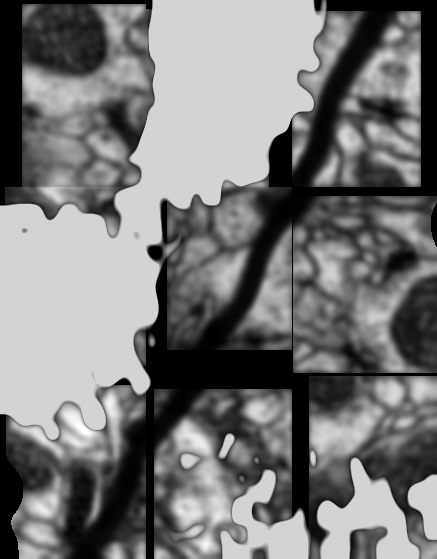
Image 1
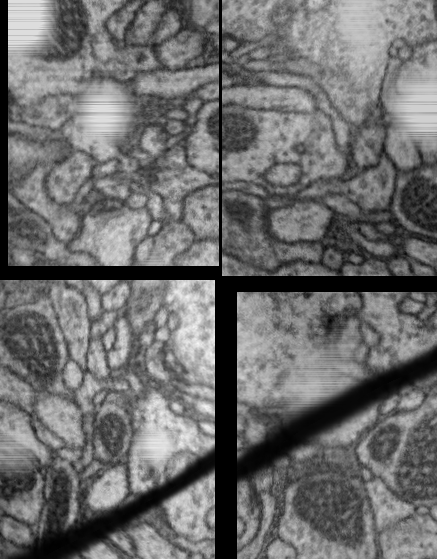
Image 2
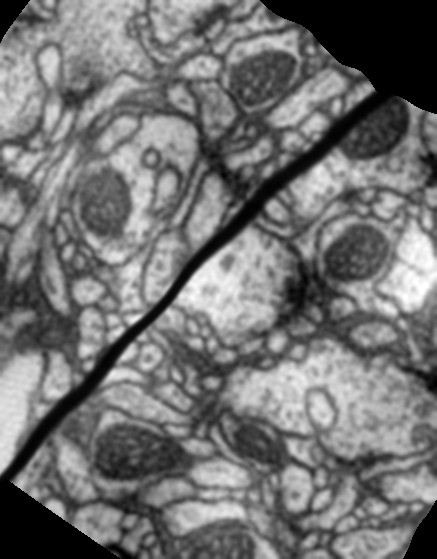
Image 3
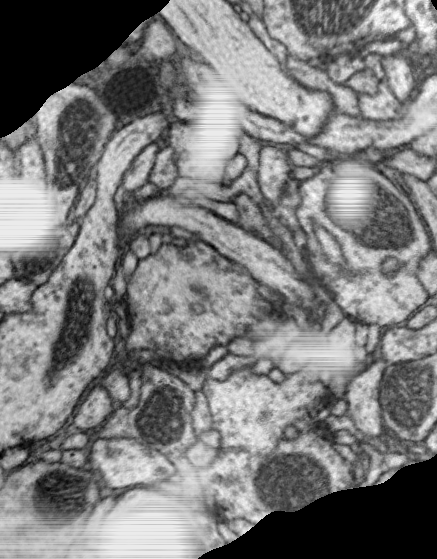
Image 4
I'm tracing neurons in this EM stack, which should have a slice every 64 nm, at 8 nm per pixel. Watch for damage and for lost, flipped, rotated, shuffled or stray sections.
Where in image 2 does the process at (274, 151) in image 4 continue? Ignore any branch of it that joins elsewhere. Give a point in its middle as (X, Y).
(153, 141)

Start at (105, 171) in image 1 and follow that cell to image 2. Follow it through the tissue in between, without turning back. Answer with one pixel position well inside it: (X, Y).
(66, 179)

